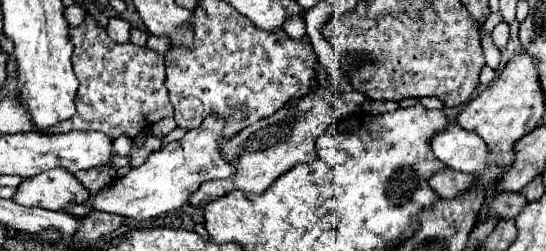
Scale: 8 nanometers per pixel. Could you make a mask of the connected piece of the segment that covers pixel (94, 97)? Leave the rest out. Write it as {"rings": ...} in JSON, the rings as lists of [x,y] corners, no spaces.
{"rings":[[[87,16],[85,24],[79,28],[71,28],[69,36],[73,40],[73,70],[75,76],[79,80],[79,90],[77,90],[77,114],[61,124],[57,124],[57,128],[49,128],[49,132],[71,132],[71,130],[99,130],[105,132],[107,136],[121,136],[121,134],[129,134],[129,136],[137,136],[139,132],[147,132],[157,120],[165,118],[165,116],[173,116],[173,104],[169,100],[169,94],[165,92],[165,60],[149,50],[149,48],[141,48],[141,46],[133,46],[131,42],[125,44],[115,44],[109,36],[107,30],[103,26],[97,26],[93,16]]]}

